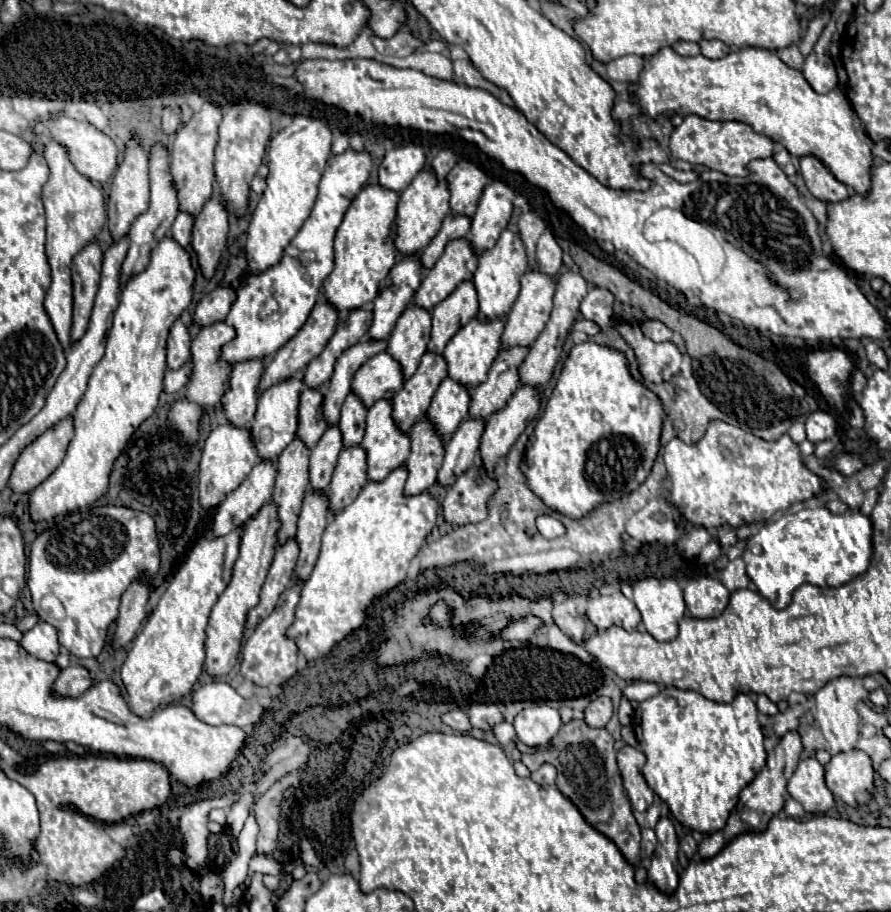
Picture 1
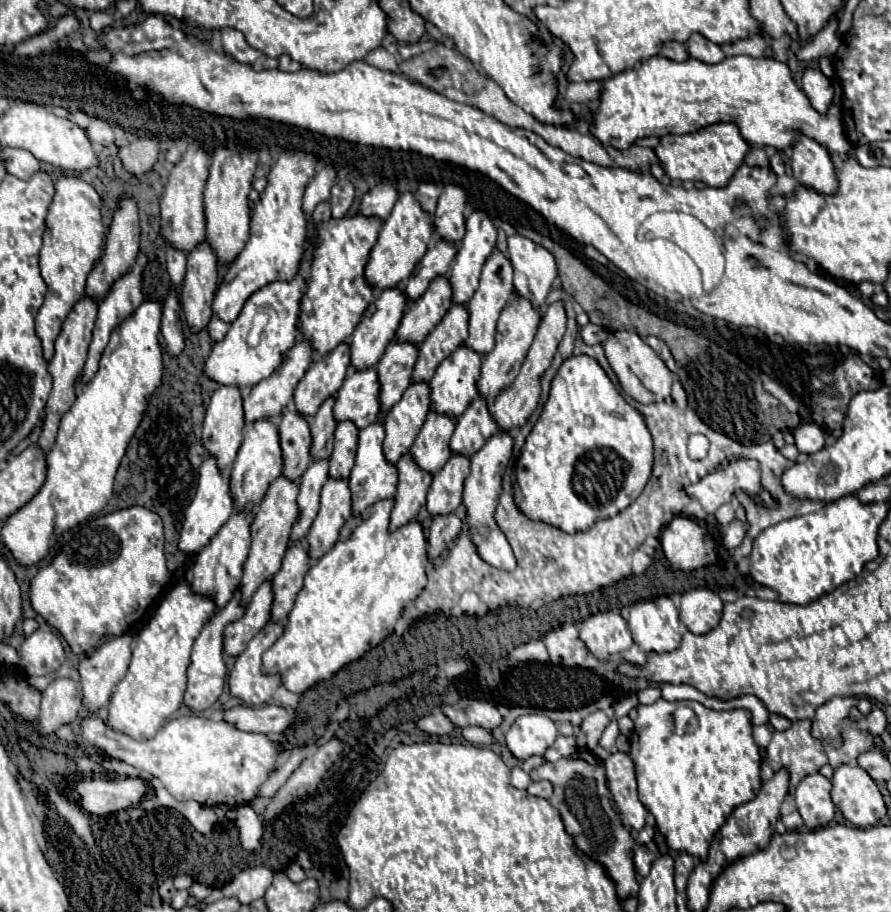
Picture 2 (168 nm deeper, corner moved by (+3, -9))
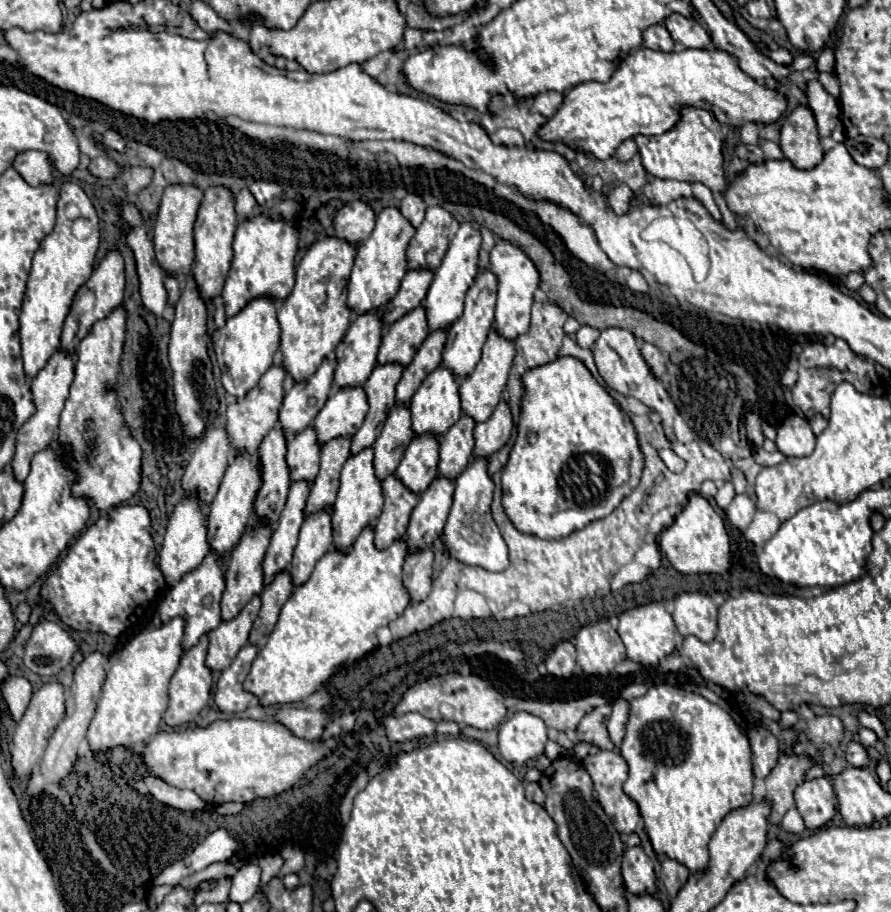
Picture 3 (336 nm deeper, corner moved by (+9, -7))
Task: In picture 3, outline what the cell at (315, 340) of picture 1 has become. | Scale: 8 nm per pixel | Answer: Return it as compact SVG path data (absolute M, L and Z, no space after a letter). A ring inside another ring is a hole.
M272 366L258 382L258 388L250 390L242 400L238 400L234 406L228 406L226 410L226 430L228 430L228 440L232 448L238 454L248 454L254 456L262 438L276 426L278 422L278 410L282 406L284 398L284 388L282 382L286 378L286 370L282 366Z

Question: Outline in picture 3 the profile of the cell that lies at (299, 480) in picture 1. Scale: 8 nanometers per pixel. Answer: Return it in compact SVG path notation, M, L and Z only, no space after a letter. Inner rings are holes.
M260 524L258 528L246 528L244 536L240 538L240 542L234 546L234 550L230 552L228 556L228 568L226 568L226 574L224 574L224 580L226 580L226 590L224 590L224 596L222 596L222 620L232 620L240 614L240 610L244 608L244 604L248 604L248 600L252 596L258 596L262 590L264 590L264 584L262 584L262 560L264 560L264 554L266 554L266 548L270 544L270 536L272 536L272 528L268 524Z

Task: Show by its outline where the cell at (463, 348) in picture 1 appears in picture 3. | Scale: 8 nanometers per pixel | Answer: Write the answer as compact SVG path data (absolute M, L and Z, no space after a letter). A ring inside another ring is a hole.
M440 366L422 382L422 386L416 390L410 402L410 416L412 416L412 430L416 436L422 436L426 432L430 432L432 436L442 436L452 424L458 422L458 418L462 416L458 380L450 370Z

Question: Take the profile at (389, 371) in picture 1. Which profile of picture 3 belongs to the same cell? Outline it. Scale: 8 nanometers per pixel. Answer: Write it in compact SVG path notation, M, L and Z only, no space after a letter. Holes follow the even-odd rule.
M338 388L330 394L324 408L314 420L318 444L324 446L332 438L352 438L368 412L368 400L362 388Z

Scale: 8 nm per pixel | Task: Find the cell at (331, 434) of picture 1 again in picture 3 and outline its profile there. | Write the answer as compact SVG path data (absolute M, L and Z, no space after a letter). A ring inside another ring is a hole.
M294 482L290 486L288 502L280 514L278 526L272 530L270 546L266 550L262 570L264 570L264 584L270 584L276 574L286 572L292 560L292 552L298 542L298 530L304 522L304 506L310 492L308 482Z

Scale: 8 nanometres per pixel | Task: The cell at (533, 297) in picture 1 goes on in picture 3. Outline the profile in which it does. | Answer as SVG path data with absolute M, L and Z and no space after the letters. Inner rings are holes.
M490 330L488 340L482 348L482 358L480 358L476 370L460 382L462 412L466 416L470 416L474 422L484 422L484 420L488 420L488 416L492 416L492 412L494 412L496 404L500 402L502 392L506 388L506 380L508 380L508 372L510 372L514 354L516 354L516 350L514 350L512 340L506 340L506 338L498 336L496 330Z

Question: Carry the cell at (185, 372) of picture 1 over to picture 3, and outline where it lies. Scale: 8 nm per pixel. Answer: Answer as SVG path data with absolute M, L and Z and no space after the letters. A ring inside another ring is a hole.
M254 298L242 312L228 318L224 328L214 332L212 344L222 370L224 390L236 398L244 398L272 366L272 356L278 350L280 326L276 320L276 302L272 298Z

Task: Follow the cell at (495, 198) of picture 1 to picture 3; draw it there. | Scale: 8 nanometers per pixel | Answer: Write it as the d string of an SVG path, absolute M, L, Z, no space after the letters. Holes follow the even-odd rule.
M460 224L460 230L456 234L456 238L450 242L448 252L440 264L440 268L436 268L434 272L434 280L428 288L426 300L424 300L424 308L426 308L426 320L428 320L428 330L444 330L448 326L452 326L464 310L464 296L470 288L470 284L474 282L474 276L478 272L478 250L480 250L480 232L478 228L474 228L472 224Z

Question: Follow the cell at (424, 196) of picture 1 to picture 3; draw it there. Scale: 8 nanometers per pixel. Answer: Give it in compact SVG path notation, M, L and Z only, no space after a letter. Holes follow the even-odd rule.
M390 206L384 208L378 218L372 234L368 236L366 242L358 246L354 268L348 280L348 308L354 312L378 312L392 300L400 288L400 282L406 274L406 248L410 238L414 236L414 226L404 220L398 208Z

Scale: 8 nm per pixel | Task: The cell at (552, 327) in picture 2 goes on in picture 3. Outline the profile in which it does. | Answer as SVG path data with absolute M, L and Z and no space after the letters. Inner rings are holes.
M502 400L490 420L476 424L474 428L474 458L490 458L494 452L498 452L508 442L512 426L508 404Z

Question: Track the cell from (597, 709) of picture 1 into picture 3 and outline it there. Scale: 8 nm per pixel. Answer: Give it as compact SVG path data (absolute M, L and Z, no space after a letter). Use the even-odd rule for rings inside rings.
M610 704L588 712L576 730L578 742L588 742L592 746L598 746L600 750L612 750L614 744L610 742L608 730L606 730L608 716L610 716Z

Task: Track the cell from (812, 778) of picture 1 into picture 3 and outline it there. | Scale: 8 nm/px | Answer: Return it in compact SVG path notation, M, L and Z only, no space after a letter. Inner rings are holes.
M828 778L802 782L796 792L796 808L810 832L824 828L836 814L836 794Z

